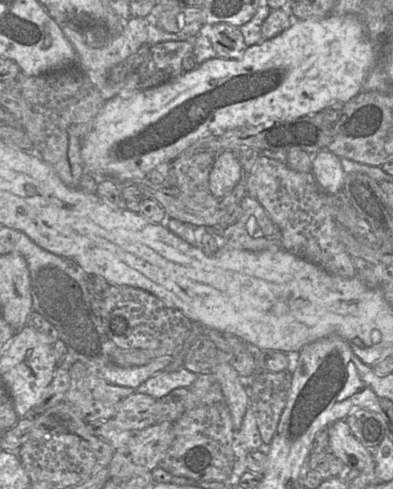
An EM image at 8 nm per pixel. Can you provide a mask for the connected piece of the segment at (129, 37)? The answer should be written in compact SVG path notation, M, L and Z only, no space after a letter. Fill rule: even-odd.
M132 17L128 20L123 20L123 30L121 33L112 37L108 42L101 47L92 47L87 44L83 29L76 22L61 23L62 31L65 37L72 44L76 53L76 66L84 72L89 80L96 86L105 101L118 95L124 88L123 82L113 82L109 79L109 72L113 67L126 60L134 54L142 45L154 45L165 41L181 41L193 40L194 36L187 36L179 33L171 33L159 29L152 25L147 17Z

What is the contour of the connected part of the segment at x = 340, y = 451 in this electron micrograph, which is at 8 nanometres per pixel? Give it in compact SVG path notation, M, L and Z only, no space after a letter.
M345 420L334 422L327 430L329 451L347 466L347 470L373 472L375 462L372 452L354 437Z

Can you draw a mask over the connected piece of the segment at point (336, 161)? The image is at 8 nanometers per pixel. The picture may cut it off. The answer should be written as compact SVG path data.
M322 149L313 155L311 174L326 193L334 194L343 189L346 173L341 158L330 150Z

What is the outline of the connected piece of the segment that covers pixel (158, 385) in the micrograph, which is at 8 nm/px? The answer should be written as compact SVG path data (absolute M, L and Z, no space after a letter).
M185 367L174 371L162 370L139 385L136 392L148 394L155 399L159 399L179 387L188 387L195 382L198 374L191 372Z

